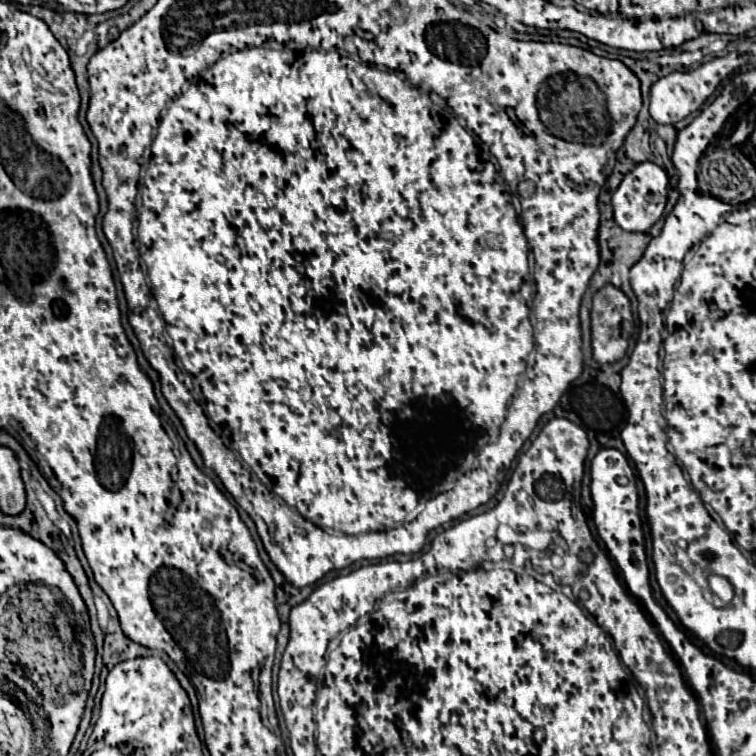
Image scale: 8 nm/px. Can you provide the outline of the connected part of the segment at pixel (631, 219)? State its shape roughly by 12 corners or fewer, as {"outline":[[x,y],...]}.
{"outline":[[636,165],[612,195],[624,231],[648,231],[664,213],[668,175]]}

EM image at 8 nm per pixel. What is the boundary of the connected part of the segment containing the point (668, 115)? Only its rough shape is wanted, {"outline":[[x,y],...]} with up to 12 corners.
{"outline":[[732,51],[658,79],[650,115],[670,125],[698,111],[746,55]]}

